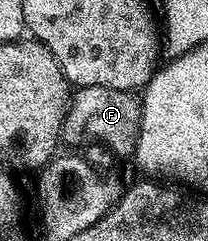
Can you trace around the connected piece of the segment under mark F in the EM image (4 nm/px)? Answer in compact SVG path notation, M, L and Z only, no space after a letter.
M80 86L73 91L70 99L70 109L62 125L61 141L70 145L67 147L78 148L74 146L82 146L91 138L94 144L109 150L119 159L129 159L138 143L141 119L142 103L131 91Z

